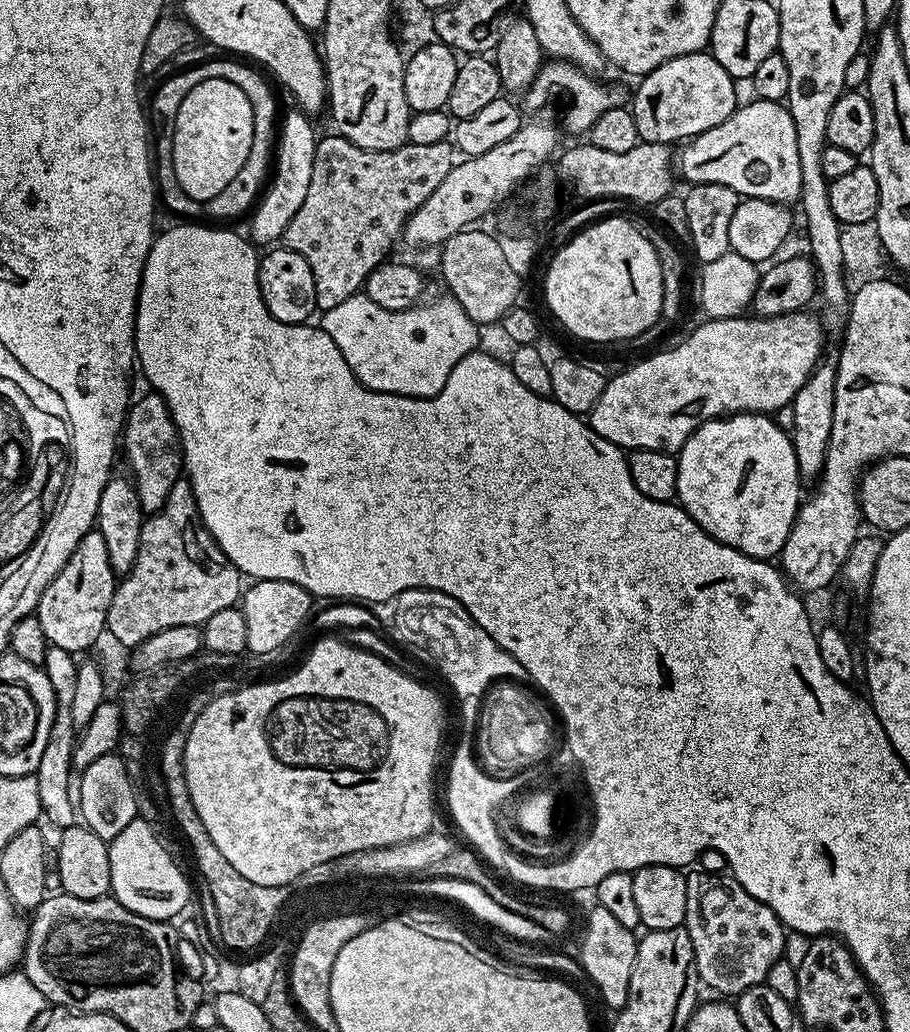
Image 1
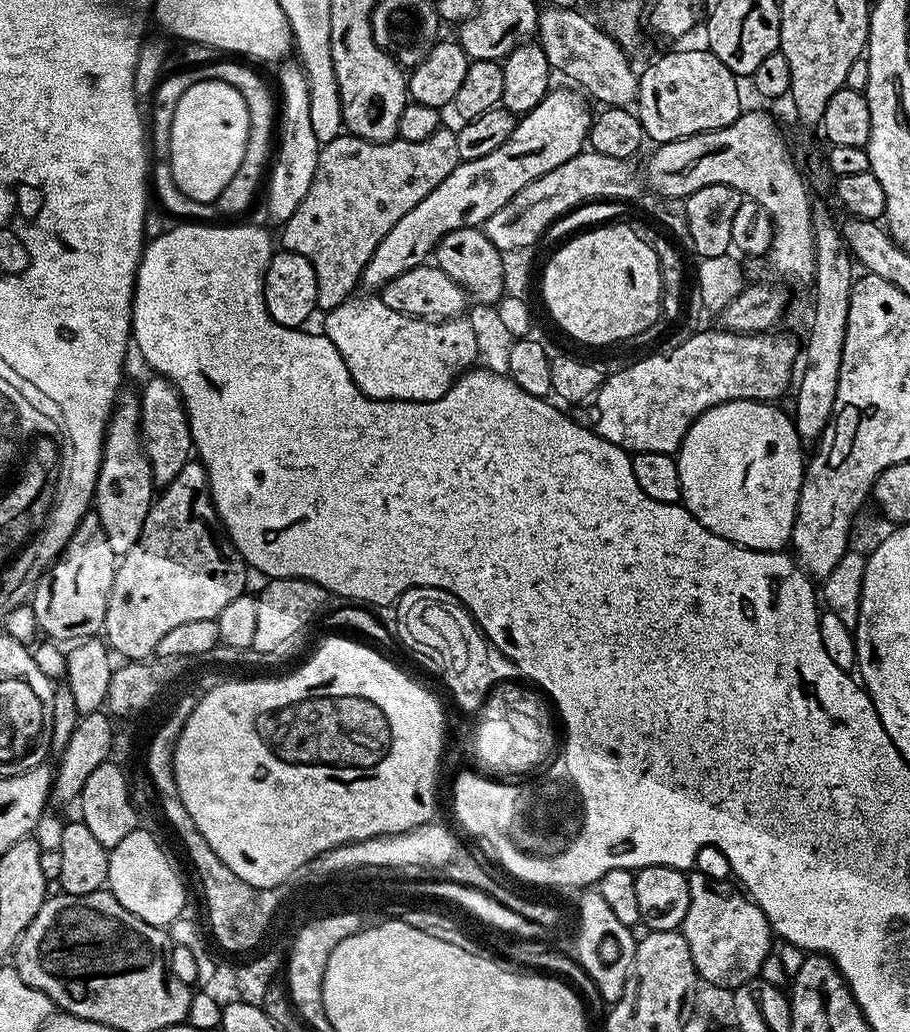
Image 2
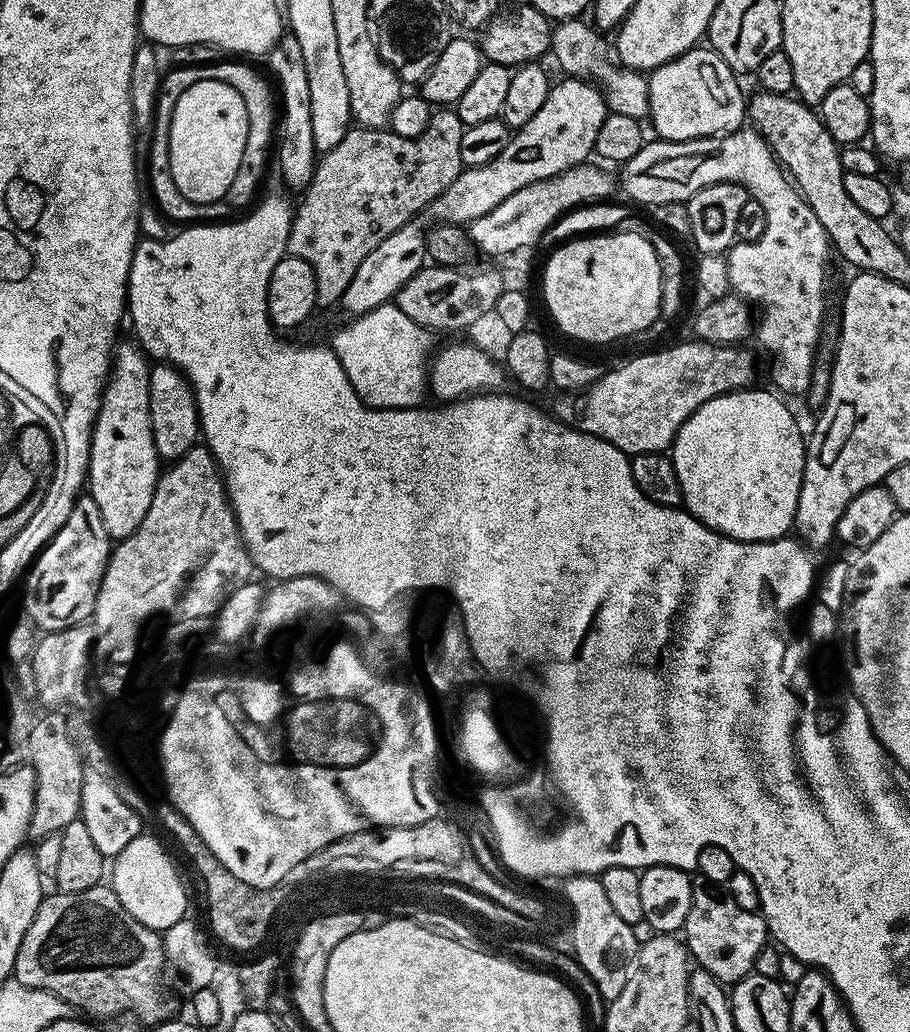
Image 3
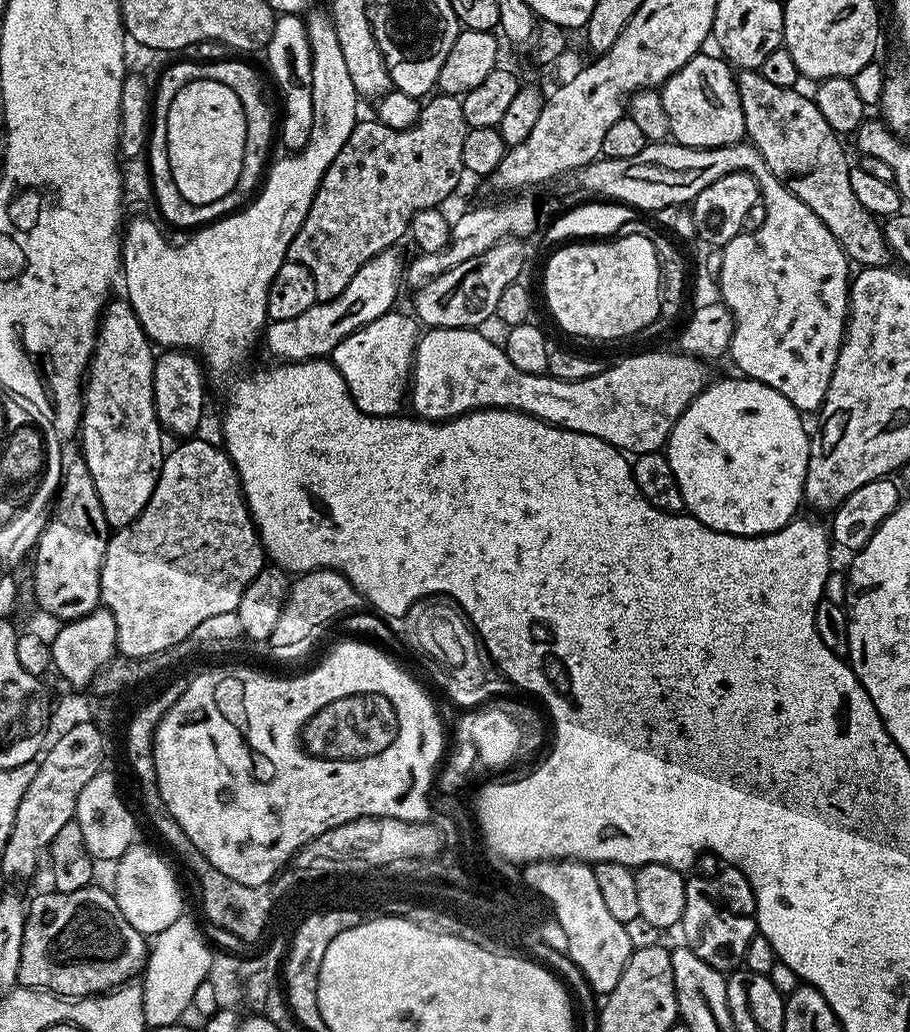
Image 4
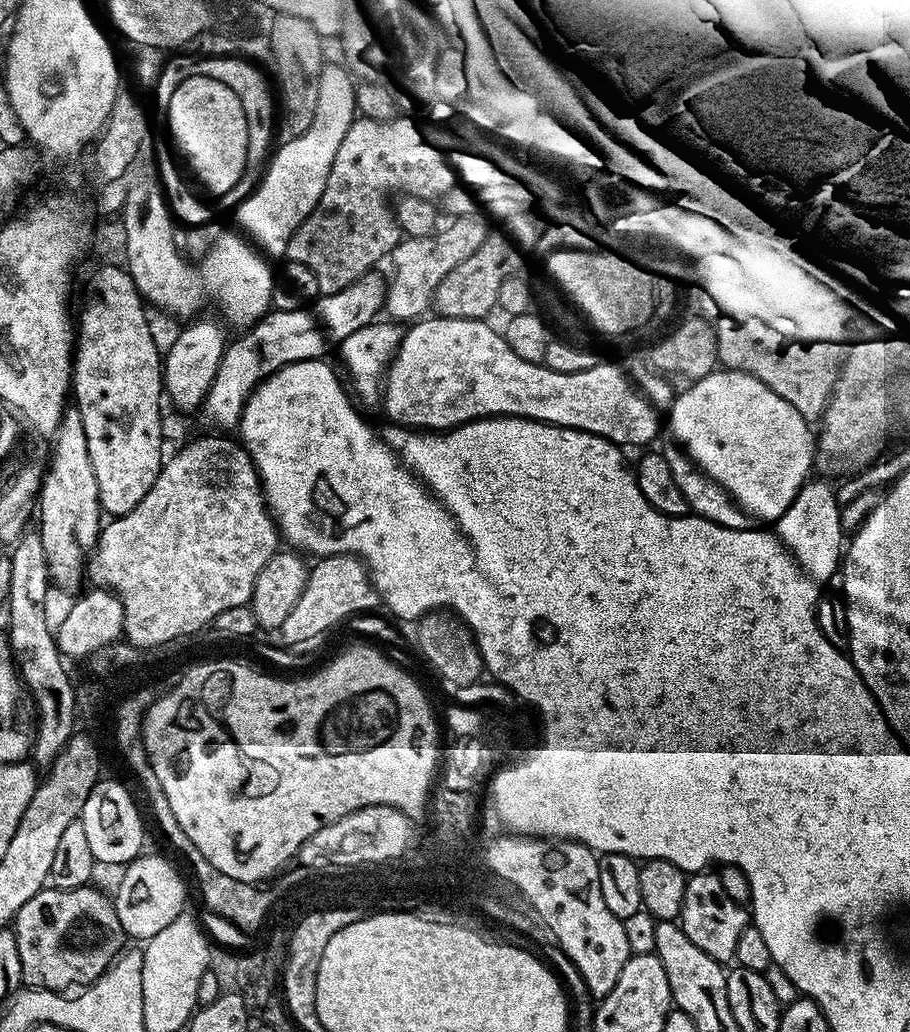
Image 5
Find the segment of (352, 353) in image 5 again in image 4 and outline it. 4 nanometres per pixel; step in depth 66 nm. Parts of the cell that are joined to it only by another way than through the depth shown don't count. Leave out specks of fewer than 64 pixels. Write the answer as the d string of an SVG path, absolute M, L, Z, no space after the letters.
M400 310L382 314L382 318L374 318L374 322L354 330L354 334L334 346L330 357L332 365L342 374L358 410L367 416L395 416L401 411L400 403L403 400L405 403L418 339L417 321L408 316L403 316Z

